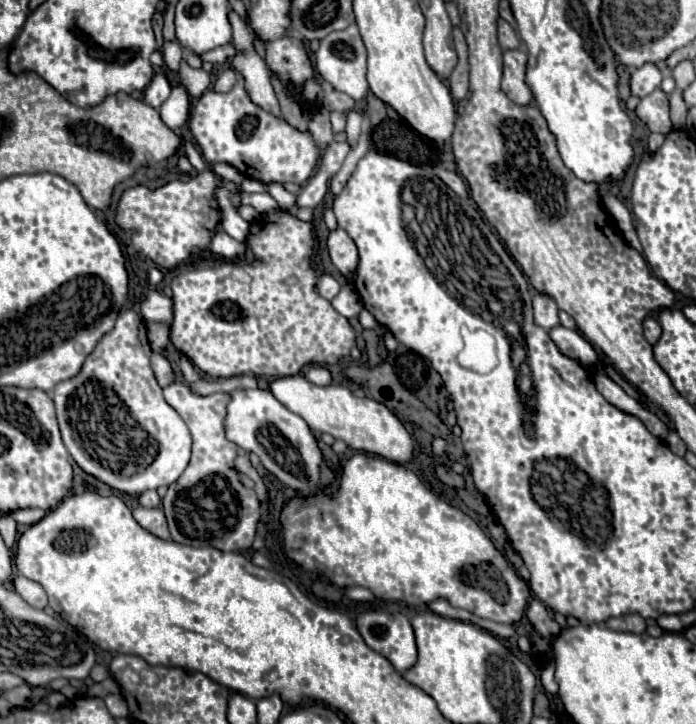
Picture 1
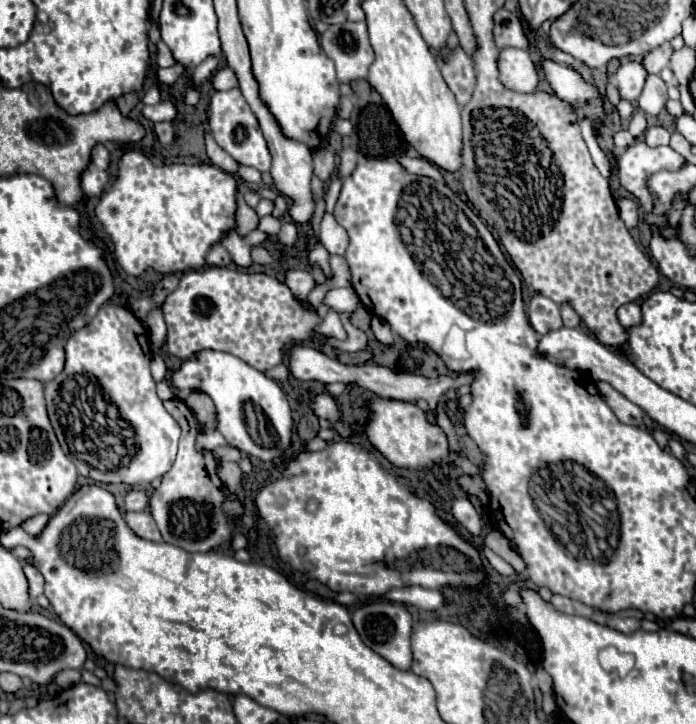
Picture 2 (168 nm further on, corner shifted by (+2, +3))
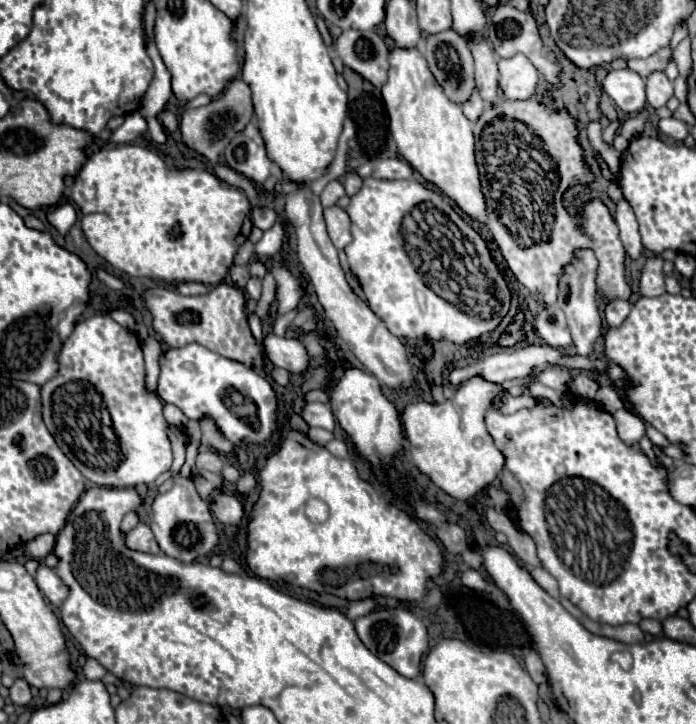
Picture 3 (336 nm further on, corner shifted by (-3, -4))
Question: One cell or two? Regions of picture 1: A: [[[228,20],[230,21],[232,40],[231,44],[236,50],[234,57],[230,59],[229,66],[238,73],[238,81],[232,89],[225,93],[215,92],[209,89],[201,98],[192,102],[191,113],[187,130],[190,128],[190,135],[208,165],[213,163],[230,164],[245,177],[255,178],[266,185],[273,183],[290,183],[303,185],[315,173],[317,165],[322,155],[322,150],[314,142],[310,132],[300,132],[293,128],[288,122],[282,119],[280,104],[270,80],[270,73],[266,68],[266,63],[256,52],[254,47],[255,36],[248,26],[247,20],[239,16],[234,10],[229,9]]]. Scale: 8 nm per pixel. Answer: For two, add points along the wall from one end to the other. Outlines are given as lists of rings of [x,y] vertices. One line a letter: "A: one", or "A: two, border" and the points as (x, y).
A: two, border (239, 77), (246, 94), (271, 115), (281, 119)

